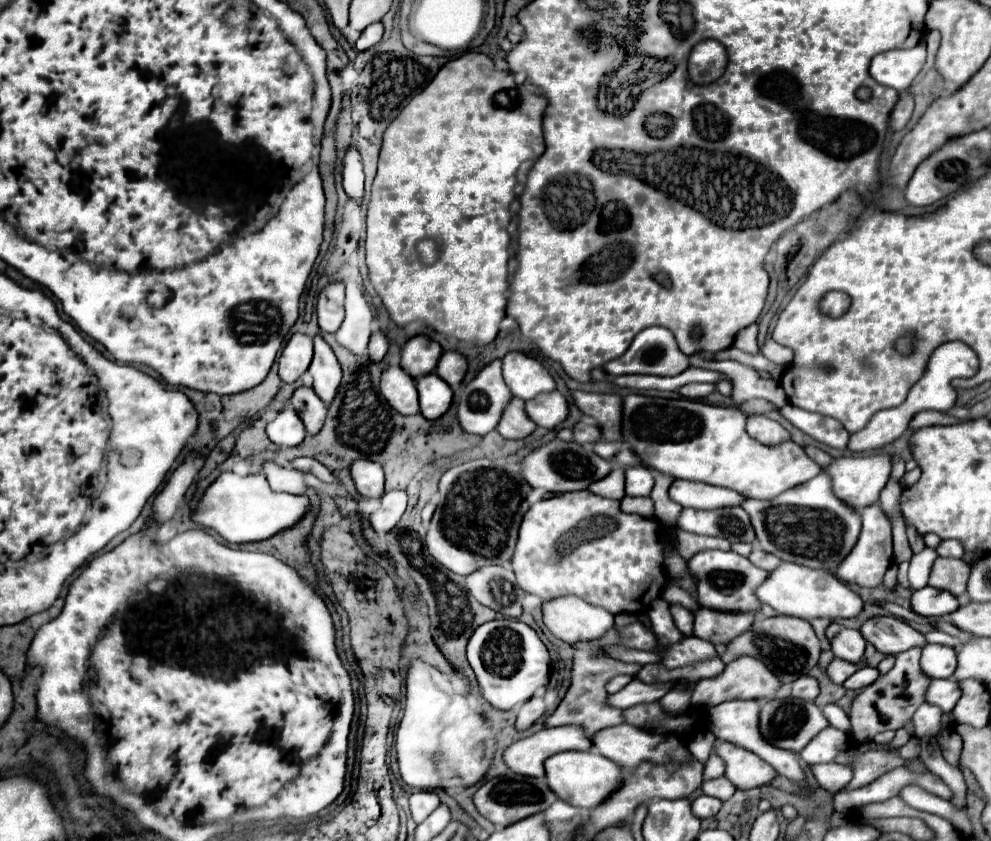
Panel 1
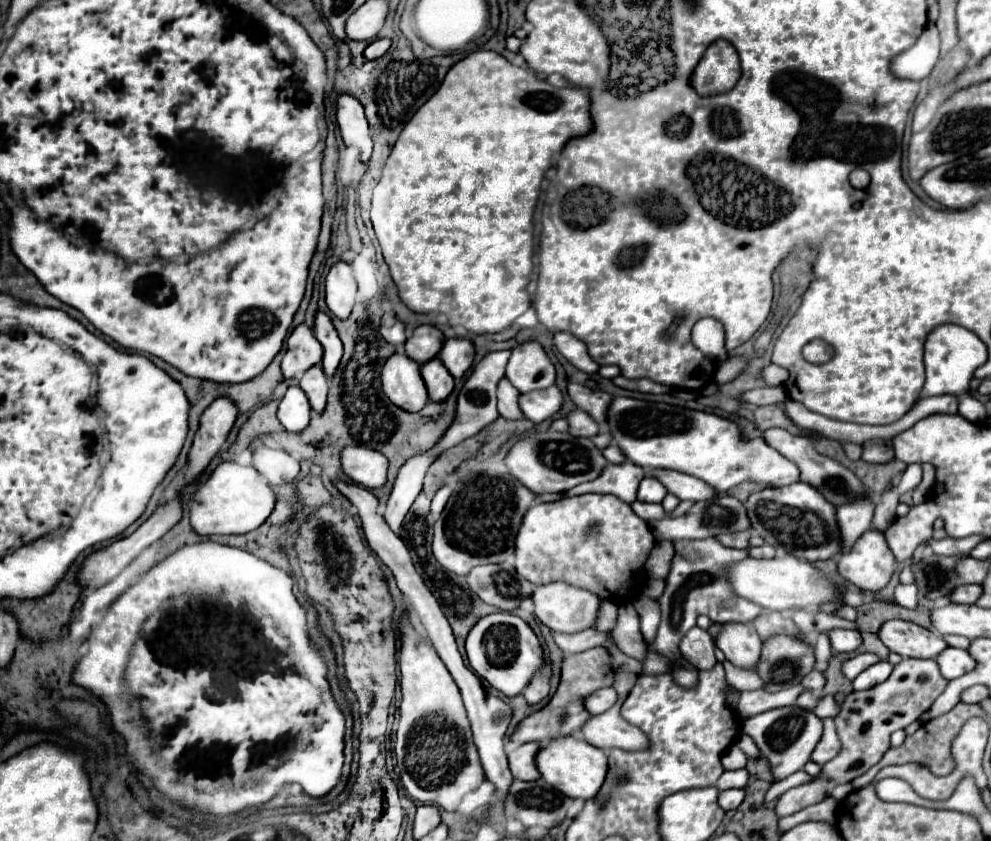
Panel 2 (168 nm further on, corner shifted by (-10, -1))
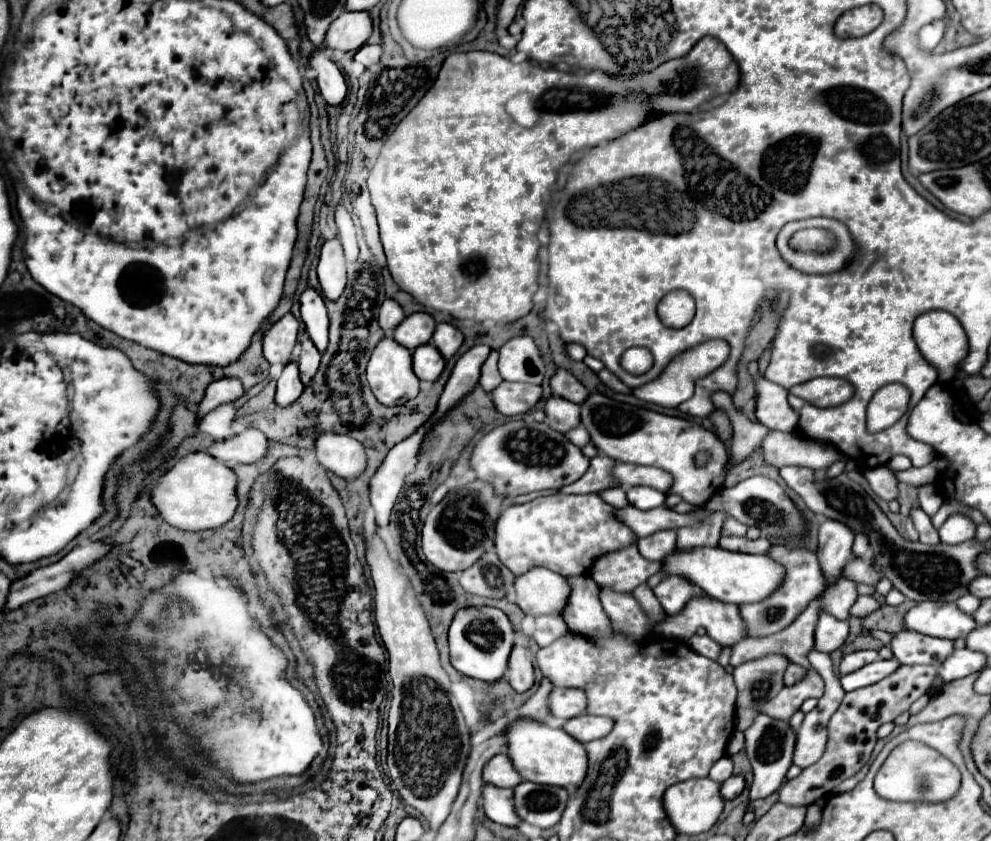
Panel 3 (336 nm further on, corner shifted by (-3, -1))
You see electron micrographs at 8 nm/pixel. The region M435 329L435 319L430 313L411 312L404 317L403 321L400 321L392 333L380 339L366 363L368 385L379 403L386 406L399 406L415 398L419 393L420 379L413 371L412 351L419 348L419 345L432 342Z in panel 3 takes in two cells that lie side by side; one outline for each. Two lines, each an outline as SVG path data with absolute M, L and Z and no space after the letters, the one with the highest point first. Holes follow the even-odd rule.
M419 311L406 315L390 334L395 341L412 352L419 348L419 345L432 342L435 329L436 323L432 315L425 311Z
M391 334L380 339L366 363L366 378L371 392L377 401L386 406L399 406L407 403L419 393L420 379L415 375L412 366L412 352L400 345Z

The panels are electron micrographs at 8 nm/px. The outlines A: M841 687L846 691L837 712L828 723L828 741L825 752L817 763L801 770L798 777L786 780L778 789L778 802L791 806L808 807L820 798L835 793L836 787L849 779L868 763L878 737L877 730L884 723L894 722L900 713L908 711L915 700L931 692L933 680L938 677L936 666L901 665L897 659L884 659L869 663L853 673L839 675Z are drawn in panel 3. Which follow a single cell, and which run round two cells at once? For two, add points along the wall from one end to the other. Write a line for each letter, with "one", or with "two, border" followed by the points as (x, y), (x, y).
A: two, border (901, 665), (889, 676), (881, 680), (846, 692)

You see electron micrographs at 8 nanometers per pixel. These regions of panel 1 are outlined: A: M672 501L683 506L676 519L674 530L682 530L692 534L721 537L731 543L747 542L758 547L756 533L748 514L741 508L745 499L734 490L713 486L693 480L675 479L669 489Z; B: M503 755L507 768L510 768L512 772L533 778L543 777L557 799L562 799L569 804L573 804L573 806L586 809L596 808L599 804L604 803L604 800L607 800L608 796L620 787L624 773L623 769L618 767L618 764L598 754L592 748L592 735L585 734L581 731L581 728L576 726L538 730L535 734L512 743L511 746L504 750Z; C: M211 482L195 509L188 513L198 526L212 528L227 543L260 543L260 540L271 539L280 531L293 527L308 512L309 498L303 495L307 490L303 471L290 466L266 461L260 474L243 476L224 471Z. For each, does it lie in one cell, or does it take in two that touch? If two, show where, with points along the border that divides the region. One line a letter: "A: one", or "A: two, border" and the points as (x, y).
A: two, border (740, 506), (725, 506), (715, 509), (683, 508)
B: two, border (591, 748), (583, 750), (568, 749), (552, 754), (543, 763), (544, 777)
C: two, border (262, 472), (267, 483), (276, 491), (302, 495)

